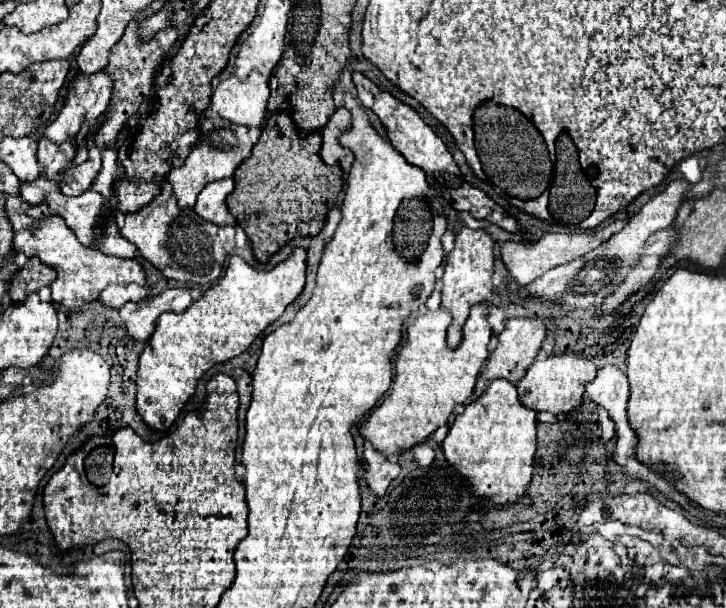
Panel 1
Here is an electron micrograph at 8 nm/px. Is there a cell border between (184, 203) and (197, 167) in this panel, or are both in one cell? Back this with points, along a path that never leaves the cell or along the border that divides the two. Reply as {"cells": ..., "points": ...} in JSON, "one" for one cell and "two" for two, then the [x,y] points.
{"cells":"one","points":[[183,202]]}

